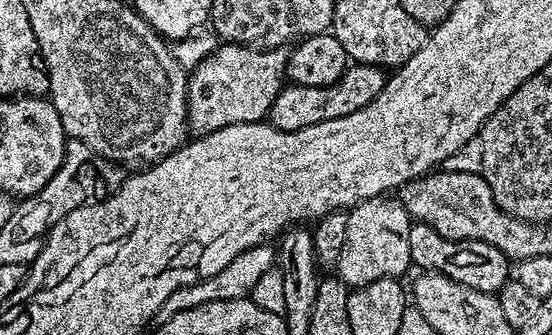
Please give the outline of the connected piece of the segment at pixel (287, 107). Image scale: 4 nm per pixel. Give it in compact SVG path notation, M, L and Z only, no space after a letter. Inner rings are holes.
M355 63L344 71L343 78L335 85L305 87L294 83L288 84L280 91L273 103L269 114L270 124L281 131L293 131L296 133L305 127L313 127L313 123L325 123L329 119L341 119L341 115L353 115L355 111L361 111L361 107L373 103L373 99L377 99L377 95L381 95L381 91L387 85L387 78L388 74L380 66Z

